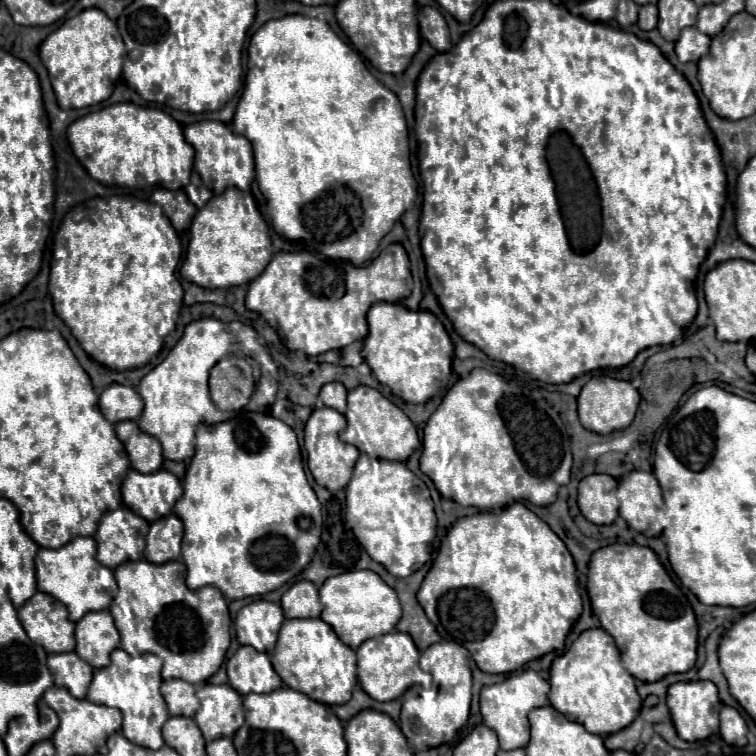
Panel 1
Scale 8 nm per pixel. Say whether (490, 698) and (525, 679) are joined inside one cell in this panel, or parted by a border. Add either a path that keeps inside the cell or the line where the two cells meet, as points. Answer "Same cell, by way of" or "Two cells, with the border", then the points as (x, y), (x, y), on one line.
Same cell, by way of (490, 693), (497, 693), (515, 698)

